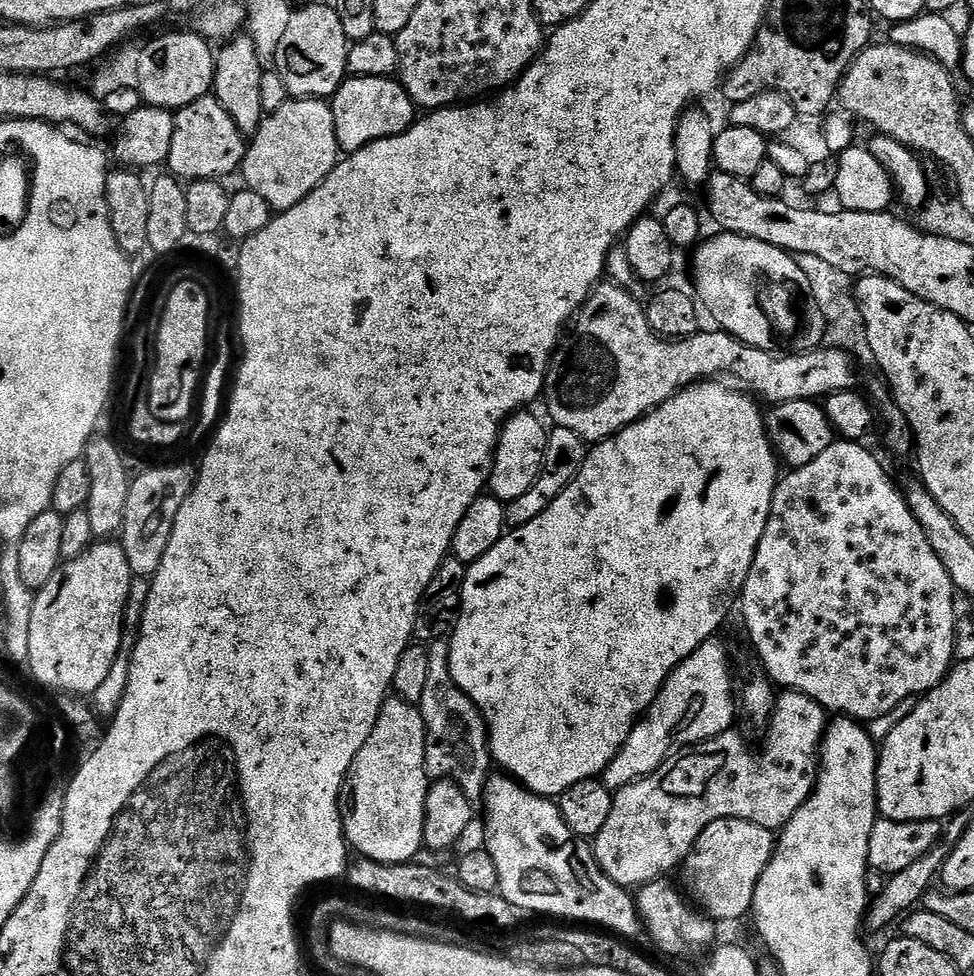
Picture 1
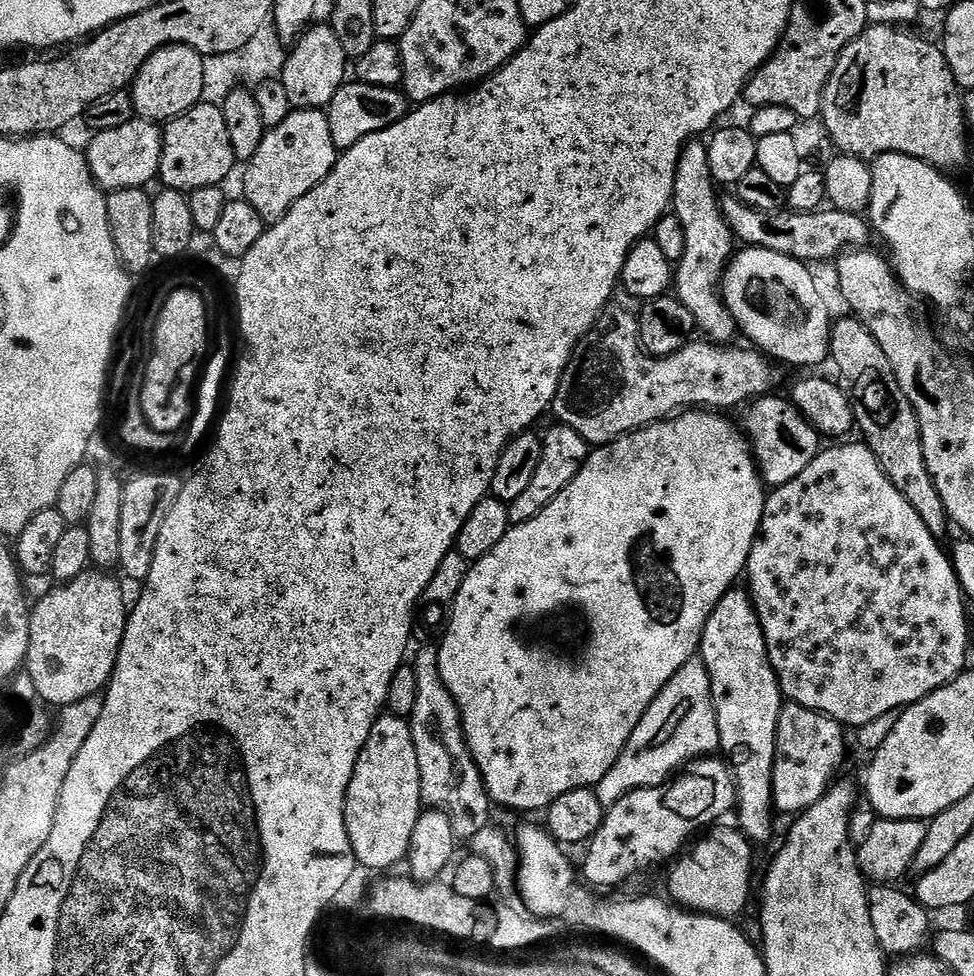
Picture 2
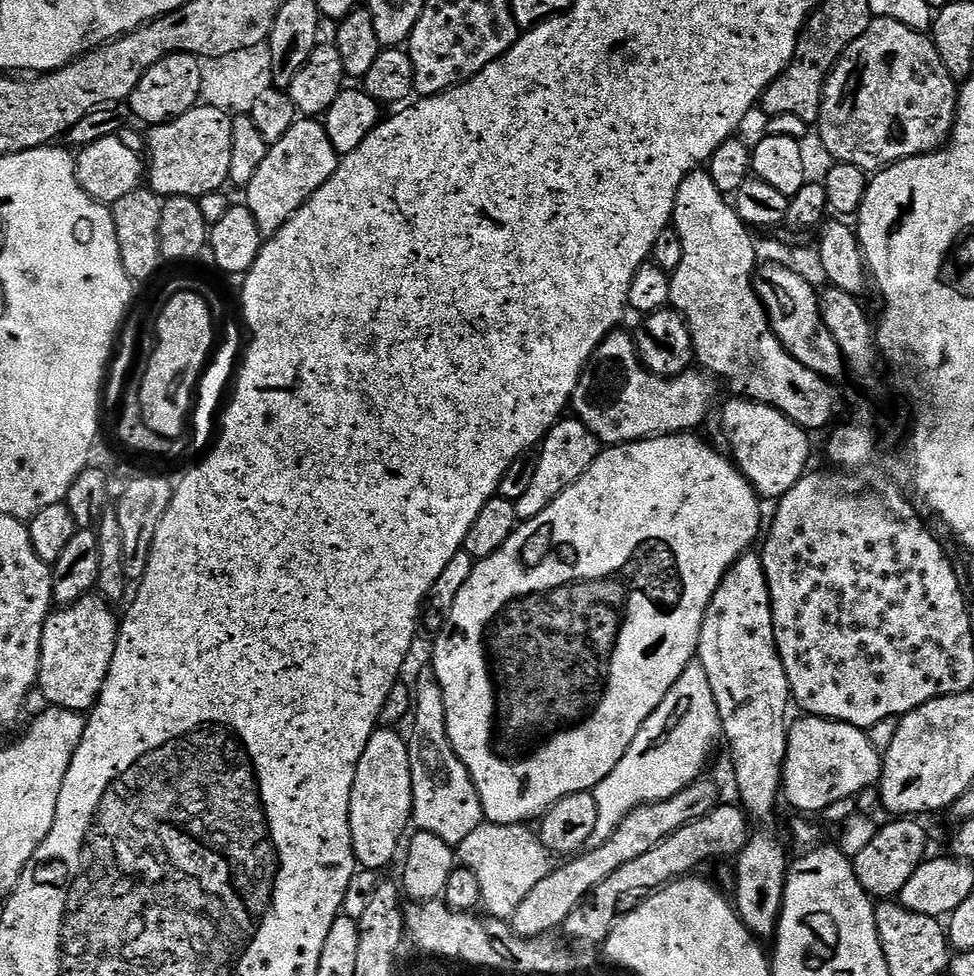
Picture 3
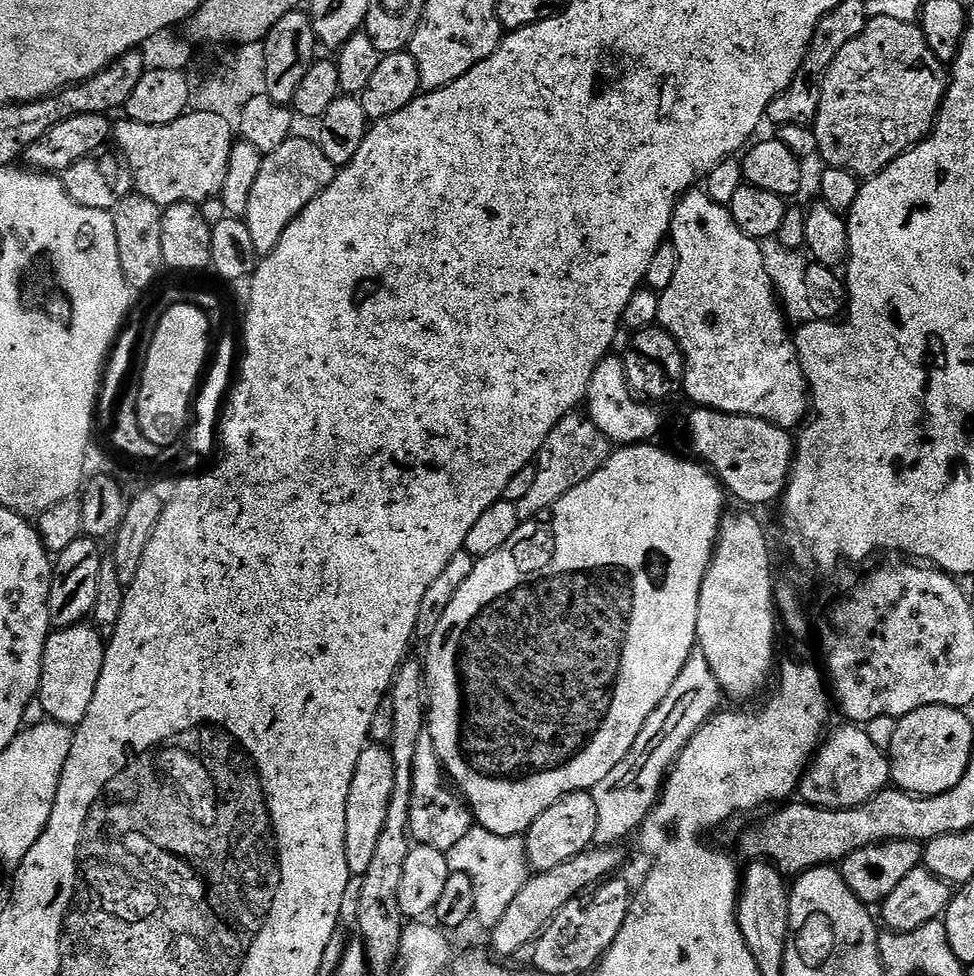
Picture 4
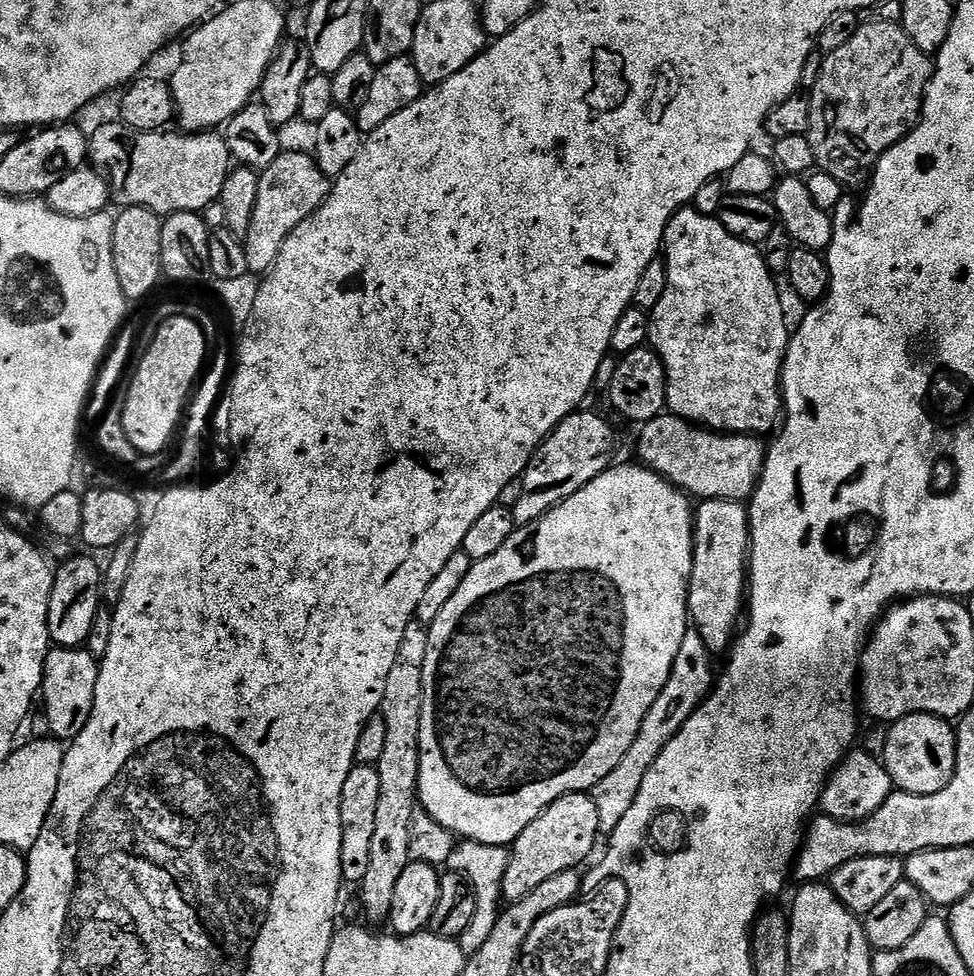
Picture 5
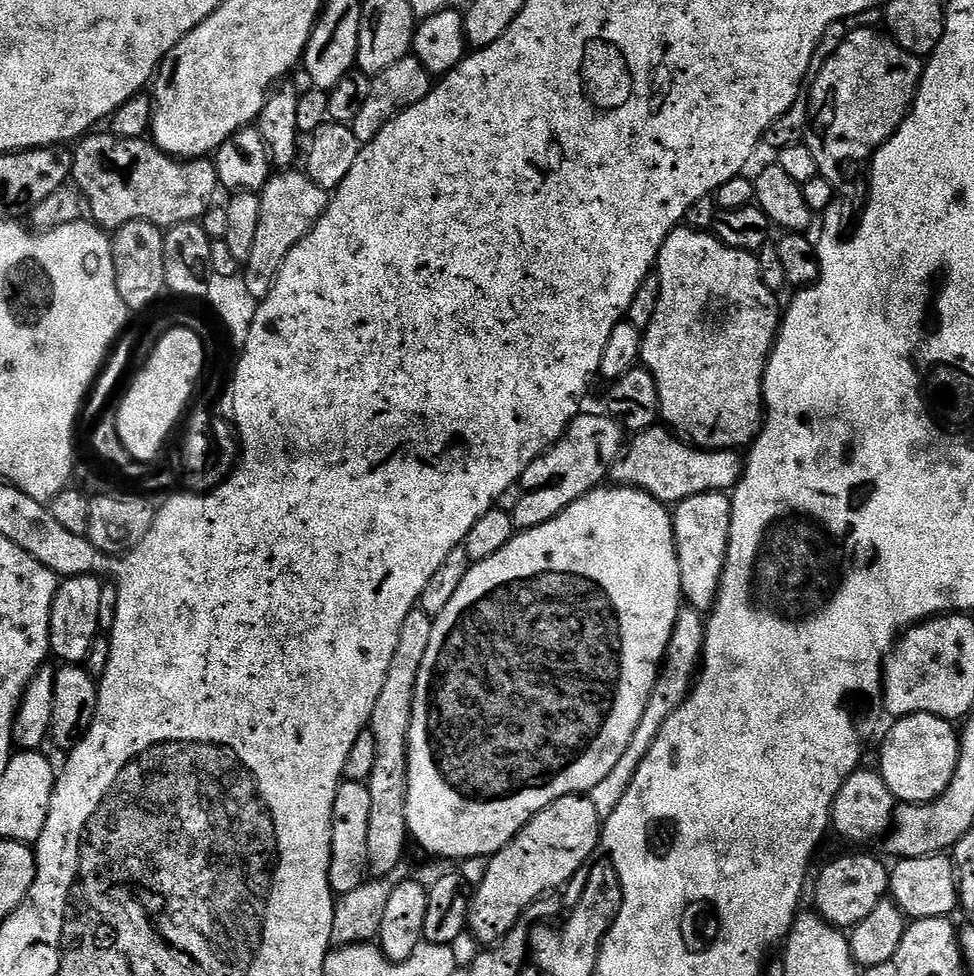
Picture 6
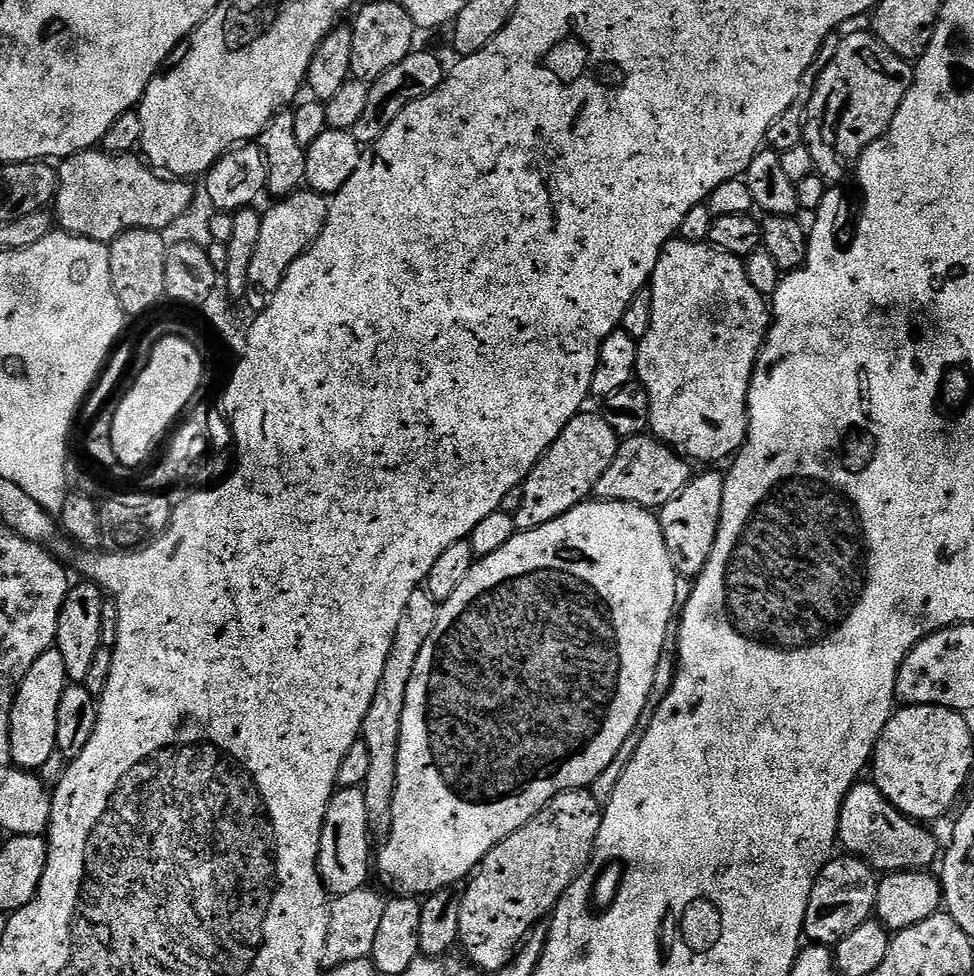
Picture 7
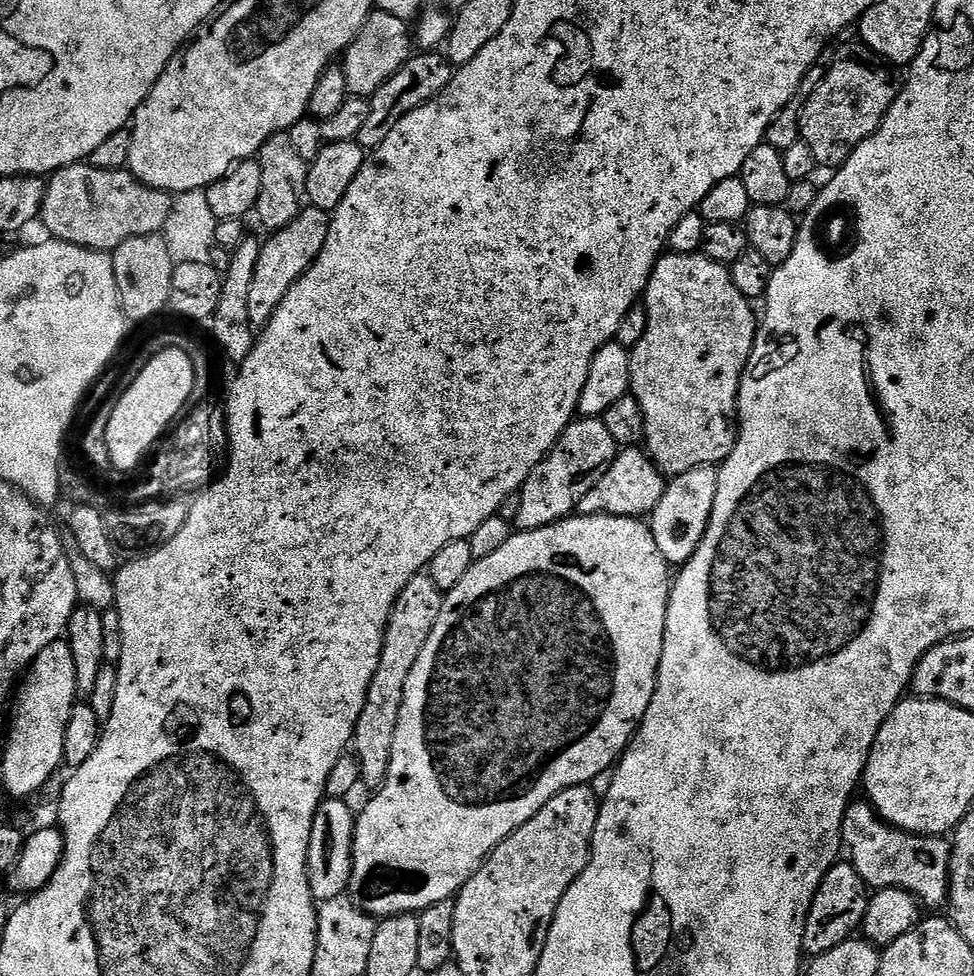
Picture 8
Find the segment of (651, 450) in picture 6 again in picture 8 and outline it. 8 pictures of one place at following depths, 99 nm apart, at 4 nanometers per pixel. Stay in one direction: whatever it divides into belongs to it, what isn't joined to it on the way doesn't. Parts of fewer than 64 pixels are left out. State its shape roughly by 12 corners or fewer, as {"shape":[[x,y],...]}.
{"shape":[[643,447],[620,448],[582,516],[651,517],[666,477]]}

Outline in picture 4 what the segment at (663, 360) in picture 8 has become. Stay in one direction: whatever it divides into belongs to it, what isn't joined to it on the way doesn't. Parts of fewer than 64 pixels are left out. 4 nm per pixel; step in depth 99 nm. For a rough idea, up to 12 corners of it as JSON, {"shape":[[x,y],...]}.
{"shape":[[676,201],[659,327],[697,408],[789,430],[808,380],[759,243]]}

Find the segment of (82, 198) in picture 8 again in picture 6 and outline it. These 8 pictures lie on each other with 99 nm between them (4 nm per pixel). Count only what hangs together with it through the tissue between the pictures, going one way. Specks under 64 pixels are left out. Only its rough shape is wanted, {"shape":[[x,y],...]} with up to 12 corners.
{"shape":[[93,131],[71,183],[105,230],[203,221],[211,159]]}

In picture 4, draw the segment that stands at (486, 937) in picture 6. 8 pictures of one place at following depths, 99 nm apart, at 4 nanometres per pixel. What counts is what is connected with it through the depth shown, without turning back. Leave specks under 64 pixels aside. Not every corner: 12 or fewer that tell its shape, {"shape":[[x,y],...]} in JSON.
{"shape":[[591,791],[566,794],[523,837],[529,869],[587,852],[598,830]]}

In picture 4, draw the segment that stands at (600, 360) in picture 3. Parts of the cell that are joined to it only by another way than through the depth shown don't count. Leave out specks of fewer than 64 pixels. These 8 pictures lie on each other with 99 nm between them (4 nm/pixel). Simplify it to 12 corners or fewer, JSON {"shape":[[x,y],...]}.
{"shape":[[624,361],[594,370],[586,415],[613,445],[655,441],[664,420],[633,392]]}

